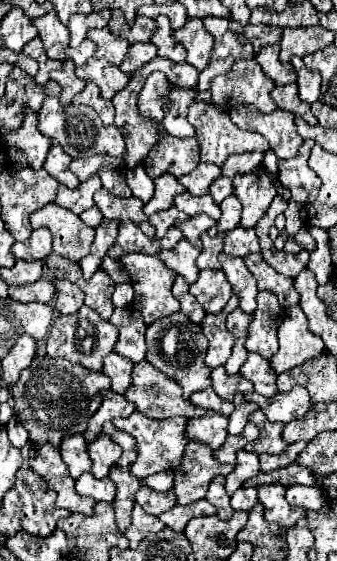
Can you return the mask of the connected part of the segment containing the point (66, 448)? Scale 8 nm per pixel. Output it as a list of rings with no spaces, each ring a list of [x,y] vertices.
[[[68,436],[62,440],[62,446],[60,446],[60,454],[62,454],[62,460],[66,462],[68,466],[68,472],[70,476],[76,480],[80,474],[84,472],[90,472],[92,468],[92,462],[90,462],[90,456],[88,456],[88,448],[86,448],[86,440],[84,436]]]

